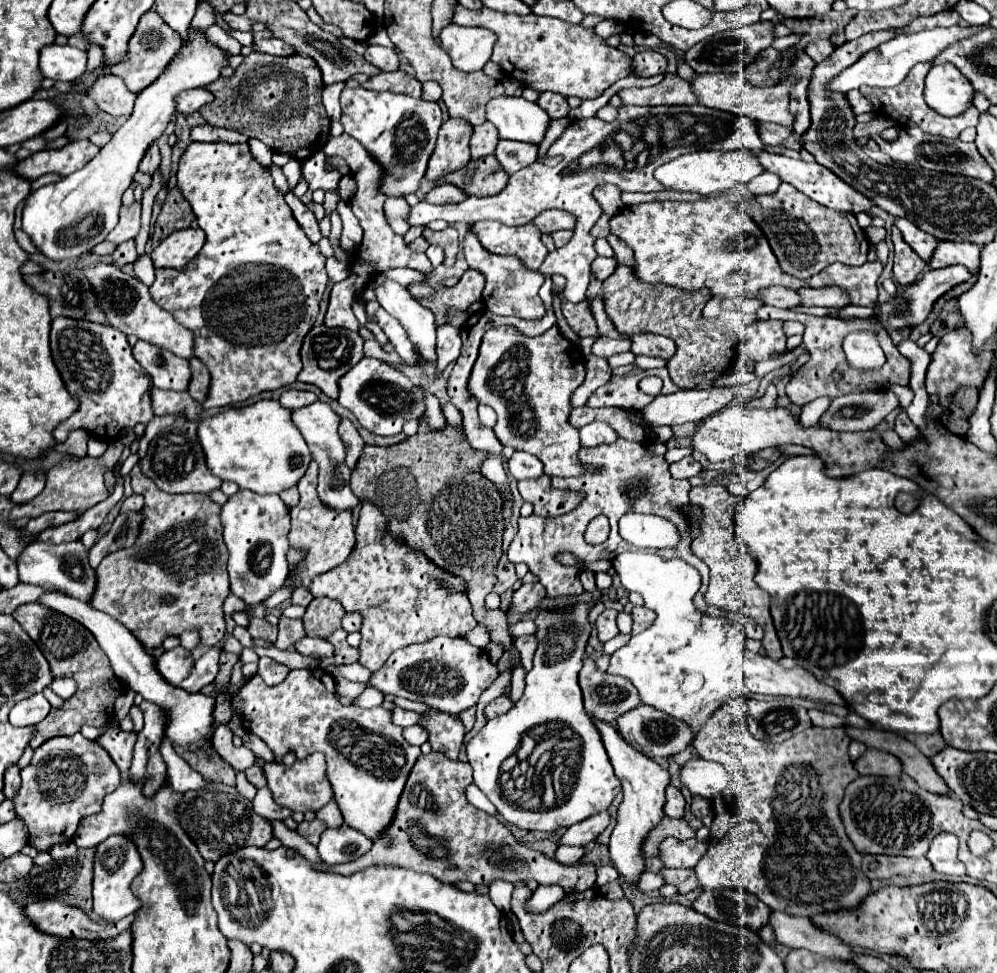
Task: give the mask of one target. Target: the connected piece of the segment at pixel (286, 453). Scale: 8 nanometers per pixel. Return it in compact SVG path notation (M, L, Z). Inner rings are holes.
M260 400L256 404L244 408L230 408L210 418L202 418L198 426L198 438L202 440L202 448L206 452L206 464L214 476L222 480L236 482L240 488L248 488L256 494L278 494L286 488L292 488L304 476L308 464L312 462L310 448L302 438L300 430L292 422L290 410L282 408L278 400Z

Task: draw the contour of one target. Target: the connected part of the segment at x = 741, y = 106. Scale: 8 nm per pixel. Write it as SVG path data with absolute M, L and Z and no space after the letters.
M710 74L710 76L696 76L692 82L694 94L698 96L700 104L708 108L716 108L722 112L732 112L748 120L766 120L782 126L792 126L794 116L788 108L788 92L790 86L796 82L796 78L788 78L786 82L780 82L772 88L762 88L762 86L752 86L748 84L746 78L742 76L732 76L732 74Z

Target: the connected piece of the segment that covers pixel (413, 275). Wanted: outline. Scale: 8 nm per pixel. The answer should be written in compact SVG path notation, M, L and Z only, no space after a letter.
M392 268L392 270L378 270L378 274L386 274L388 278L396 278L402 286L408 286L410 282L414 280L426 280L424 274L416 272L416 270L410 270L410 268Z

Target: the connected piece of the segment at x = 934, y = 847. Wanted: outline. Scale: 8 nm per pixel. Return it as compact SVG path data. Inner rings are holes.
M940 832L934 836L926 858L932 862L934 870L940 874L966 874L964 864L958 860L958 838L948 832Z

